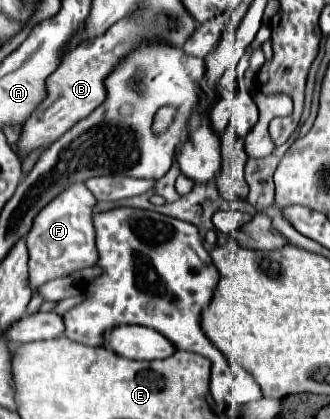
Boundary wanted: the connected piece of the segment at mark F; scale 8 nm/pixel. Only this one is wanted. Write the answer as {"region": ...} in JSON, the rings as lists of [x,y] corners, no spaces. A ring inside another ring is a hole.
{"region":[[[84,183],[70,185],[52,199],[34,219],[32,229],[26,235],[28,251],[30,251],[30,287],[34,291],[32,301],[28,305],[28,313],[36,313],[42,305],[42,297],[38,297],[36,287],[44,285],[50,279],[64,277],[72,271],[92,267],[96,263],[96,243],[94,243],[94,227],[92,227],[92,209],[96,199],[86,189]]]}

